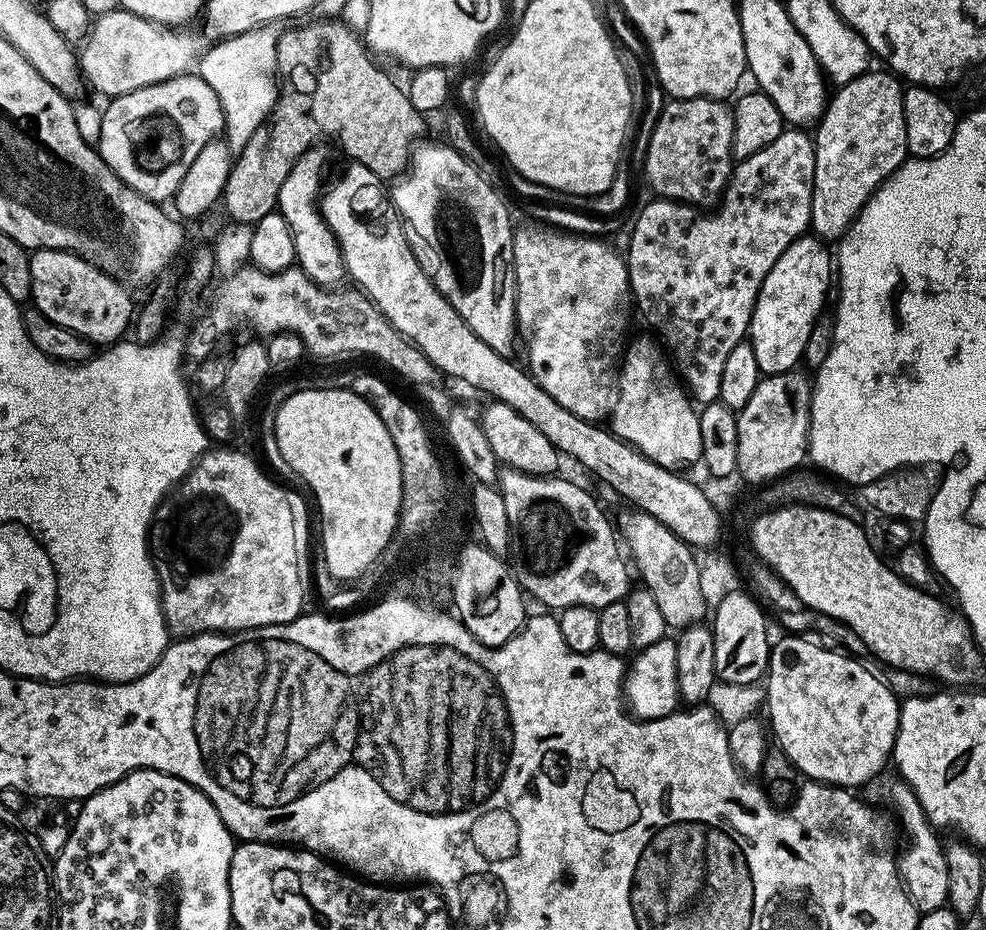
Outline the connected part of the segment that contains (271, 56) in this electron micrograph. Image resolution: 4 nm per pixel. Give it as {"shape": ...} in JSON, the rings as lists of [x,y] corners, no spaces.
{"shape":[[[265,24],[246,34],[232,36],[212,45],[198,61],[198,75],[218,94],[224,114],[223,139],[233,154],[238,154],[250,142],[254,130],[271,117],[278,102],[278,49],[281,29],[276,24]]]}

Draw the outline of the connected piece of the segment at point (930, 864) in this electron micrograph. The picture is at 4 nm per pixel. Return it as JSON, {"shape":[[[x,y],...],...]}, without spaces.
{"shape":[[[893,778],[885,784],[879,784],[867,789],[867,792],[869,791],[867,799],[872,801],[878,799],[879,796],[885,796],[889,806],[896,811],[896,816],[900,819],[900,828],[904,831],[904,836],[908,841],[905,842],[900,856],[898,852],[898,871],[901,880],[904,881],[904,889],[908,892],[910,902],[920,914],[945,907],[948,902],[950,881],[948,871],[946,871],[944,844],[936,837],[939,836],[937,829],[929,824],[918,798],[903,780]]]}

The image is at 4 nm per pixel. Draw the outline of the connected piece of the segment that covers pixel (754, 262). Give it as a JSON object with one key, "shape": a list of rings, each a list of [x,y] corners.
{"shape":[[[790,136],[774,138],[770,146],[733,167],[728,187],[713,216],[679,200],[652,198],[632,224],[626,251],[631,299],[634,304],[636,300],[641,314],[653,328],[651,331],[662,341],[671,363],[678,369],[679,379],[697,405],[719,401],[726,357],[748,336],[758,290],[766,274],[770,274],[770,266],[782,258],[786,246],[809,231],[812,223],[810,176],[807,171],[796,172]]]}

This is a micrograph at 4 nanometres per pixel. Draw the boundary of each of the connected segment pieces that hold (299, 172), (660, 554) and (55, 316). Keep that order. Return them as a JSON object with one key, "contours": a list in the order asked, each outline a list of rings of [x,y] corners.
{"contours":[[[[320,146],[308,148],[290,170],[289,176],[282,183],[279,196],[278,211],[286,218],[290,226],[290,234],[294,234],[294,250],[296,264],[315,284],[329,290],[343,285],[346,280],[344,259],[340,253],[338,242],[324,221],[318,201],[322,196],[324,167],[328,164],[328,152]]],[[[639,510],[627,511],[621,514],[620,524],[618,520],[618,532],[626,548],[628,543],[628,548],[632,551],[631,563],[634,568],[636,563],[636,568],[644,579],[641,580],[643,587],[648,588],[650,594],[654,594],[654,602],[658,602],[658,610],[662,610],[665,625],[669,629],[683,630],[701,623],[710,607],[703,600],[693,549],[666,526],[662,526],[658,518]]],[[[37,248],[31,253],[31,258],[31,303],[42,314],[46,314],[50,322],[58,322],[58,326],[86,338],[93,346],[111,346],[125,335],[123,332],[127,328],[129,331],[134,320],[134,307],[132,308],[132,296],[128,293],[131,291],[120,281],[103,272],[101,268],[95,268],[89,260],[83,260],[81,256],[75,256],[73,252],[61,248]]]]}

